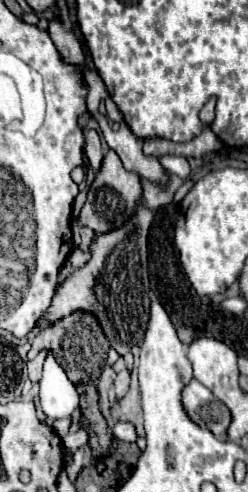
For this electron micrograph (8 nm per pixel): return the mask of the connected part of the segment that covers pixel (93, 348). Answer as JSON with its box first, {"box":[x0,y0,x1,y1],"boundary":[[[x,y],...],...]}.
{"box":[30,312,110,384],"boundary":[[[72,312],[70,316],[64,316],[64,320],[56,320],[56,324],[50,324],[48,328],[36,334],[30,348],[32,356],[36,356],[42,348],[54,352],[54,358],[66,370],[68,378],[74,384],[96,384],[102,366],[106,364],[110,344],[100,328],[100,322],[96,320],[96,316],[92,316],[92,312]]]}

